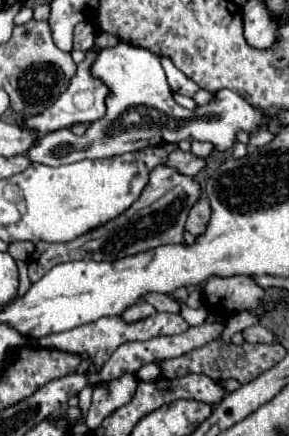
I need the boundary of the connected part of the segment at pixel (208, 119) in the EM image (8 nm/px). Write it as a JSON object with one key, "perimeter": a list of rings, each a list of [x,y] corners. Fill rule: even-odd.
{"perimeter":[[[123,41],[115,47],[99,51],[93,65],[93,73],[101,77],[107,83],[107,87],[111,87],[111,99],[107,99],[105,117],[91,123],[83,137],[75,137],[69,129],[47,133],[27,153],[31,161],[57,167],[81,159],[115,157],[129,151],[145,149],[147,145],[177,143],[177,141],[203,141],[211,143],[215,151],[227,151],[233,147],[237,131],[253,133],[257,127],[269,123],[267,113],[259,111],[257,107],[247,103],[247,99],[243,99],[239,93],[231,89],[215,91],[215,93],[227,93],[227,103],[223,97],[213,97],[211,103],[197,107],[193,111],[183,109],[171,97],[171,89],[167,87],[159,57],[147,49]],[[153,129],[157,131],[157,137],[151,135]]]}

